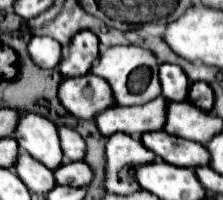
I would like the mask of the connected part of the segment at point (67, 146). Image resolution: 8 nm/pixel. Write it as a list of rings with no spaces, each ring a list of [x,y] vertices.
[[[59,128],[59,138],[61,138],[61,148],[65,154],[65,162],[77,162],[83,160],[87,146],[85,140],[79,136],[79,132],[75,132],[73,128]]]

